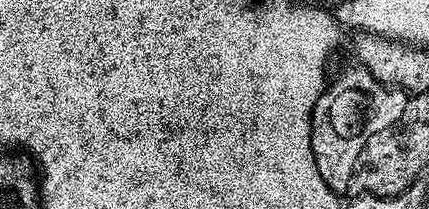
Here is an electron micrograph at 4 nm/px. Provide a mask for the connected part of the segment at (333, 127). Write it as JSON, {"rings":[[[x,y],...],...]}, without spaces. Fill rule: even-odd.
{"rings":[[[354,65],[348,71],[332,78],[324,87],[311,118],[311,144],[317,161],[317,173],[321,173],[325,185],[337,193],[351,191],[355,177],[355,162],[370,135],[377,129],[387,130],[405,109],[408,92],[392,90],[387,84],[377,81],[362,65]]]}

